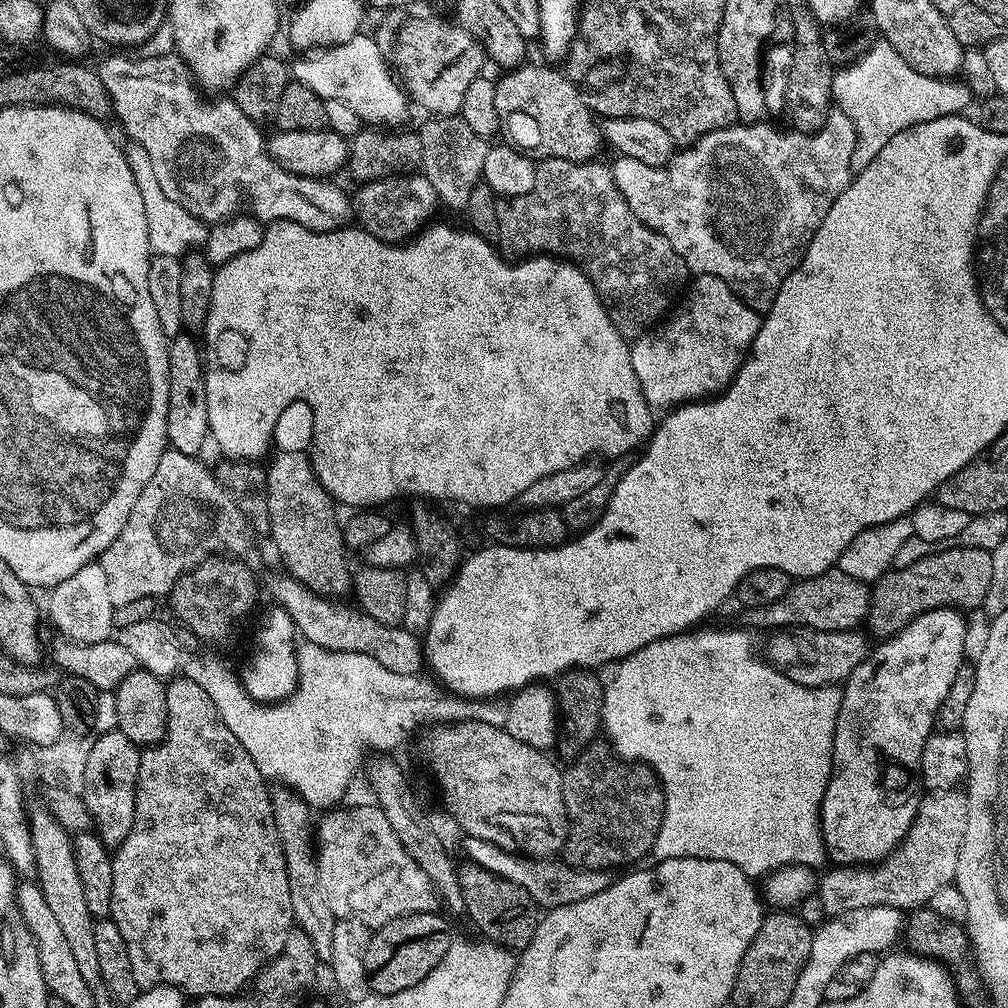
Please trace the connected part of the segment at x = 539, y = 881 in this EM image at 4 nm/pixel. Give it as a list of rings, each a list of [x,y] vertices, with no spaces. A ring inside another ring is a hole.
[[[465,837],[464,852],[471,863],[484,868],[495,876],[506,878],[515,885],[522,886],[526,894],[541,909],[557,908],[558,906],[570,906],[570,902],[582,902],[582,898],[590,898],[590,894],[598,894],[606,890],[610,882],[610,876],[604,870],[581,870],[571,863],[560,858],[533,858],[521,853],[506,851],[505,848],[495,846],[485,839]]]

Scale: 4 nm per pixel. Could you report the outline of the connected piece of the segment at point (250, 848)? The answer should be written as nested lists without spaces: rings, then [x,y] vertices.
[[[180,674],[167,681],[166,734],[159,744],[145,747],[140,753],[134,814],[134,826],[130,826],[130,834],[126,834],[112,858],[114,894],[110,917],[122,934],[122,942],[126,942],[126,954],[130,954],[130,970],[134,970],[134,982],[138,982],[141,989],[169,984],[171,988],[178,988],[192,998],[234,996],[243,993],[265,964],[284,949],[286,938],[294,930],[290,906],[290,878],[286,874],[286,862],[278,830],[274,826],[272,794],[264,775],[258,770],[258,766],[254,766],[254,758],[246,754],[242,742],[238,742],[238,738],[230,734],[226,722],[222,722],[222,714],[218,714],[218,706],[214,706],[214,701],[210,699],[210,694],[206,694],[206,690],[198,686],[198,682],[186,675]]]

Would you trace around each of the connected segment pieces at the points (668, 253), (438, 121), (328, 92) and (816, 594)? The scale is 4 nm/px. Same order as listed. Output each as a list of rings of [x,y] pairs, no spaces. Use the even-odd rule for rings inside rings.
[[[550,158],[539,161],[530,194],[497,199],[500,231],[498,248],[508,258],[547,254],[571,260],[584,271],[586,278],[590,278],[598,298],[607,306],[610,318],[619,326],[624,339],[631,342],[644,335],[646,330],[651,329],[673,307],[674,301],[685,291],[690,273],[686,262],[676,253],[674,246],[670,246],[670,242],[666,242],[660,232],[655,232],[653,228],[643,224],[634,214],[634,210],[630,210],[626,198],[614,182],[611,167],[607,163],[600,163],[599,159],[576,162]],[[668,268],[676,268],[676,277],[673,280],[668,280]]]
[[[432,118],[418,135],[422,142],[424,159],[422,174],[430,178],[430,186],[434,186],[437,201],[448,208],[462,210],[470,199],[474,186],[482,183],[483,163],[486,160],[490,144],[485,137],[474,134],[470,126],[459,118]]]
[[[358,34],[341,44],[335,44],[333,48],[321,48],[311,54],[300,54],[296,61],[291,61],[290,76],[295,83],[302,86],[310,86],[314,94],[318,94],[323,101],[346,102],[346,106],[352,107],[354,114],[368,126],[400,126],[408,116],[410,100],[406,95],[401,81],[394,75],[389,61],[382,53],[381,45],[377,44],[371,35]]]
[[[833,566],[817,576],[797,579],[789,592],[783,594],[778,601],[761,608],[747,609],[743,613],[745,615],[743,623],[752,630],[813,628],[827,632],[850,632],[859,629],[867,621],[870,609],[872,609],[871,587],[863,580],[850,578],[850,574],[843,572],[839,566]]]

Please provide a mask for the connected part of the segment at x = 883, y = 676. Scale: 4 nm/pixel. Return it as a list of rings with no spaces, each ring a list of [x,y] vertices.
[[[939,608],[918,618],[914,618],[901,630],[895,632],[893,636],[887,637],[883,642],[871,649],[868,657],[863,660],[843,681],[840,693],[840,709],[836,719],[836,729],[834,730],[834,746],[832,747],[832,777],[826,786],[826,794],[820,803],[820,834],[824,839],[824,851],[827,859],[836,866],[862,866],[865,864],[876,865],[885,857],[889,856],[894,849],[904,840],[905,833],[916,817],[916,805],[918,795],[916,791],[921,791],[922,781],[920,779],[920,763],[922,762],[922,746],[928,741],[928,737],[934,731],[936,724],[936,711],[942,706],[946,698],[946,690],[950,690],[950,682],[954,682],[954,674],[958,674],[961,664],[965,663],[964,643],[968,640],[968,628],[964,625],[963,611],[955,608]]]

